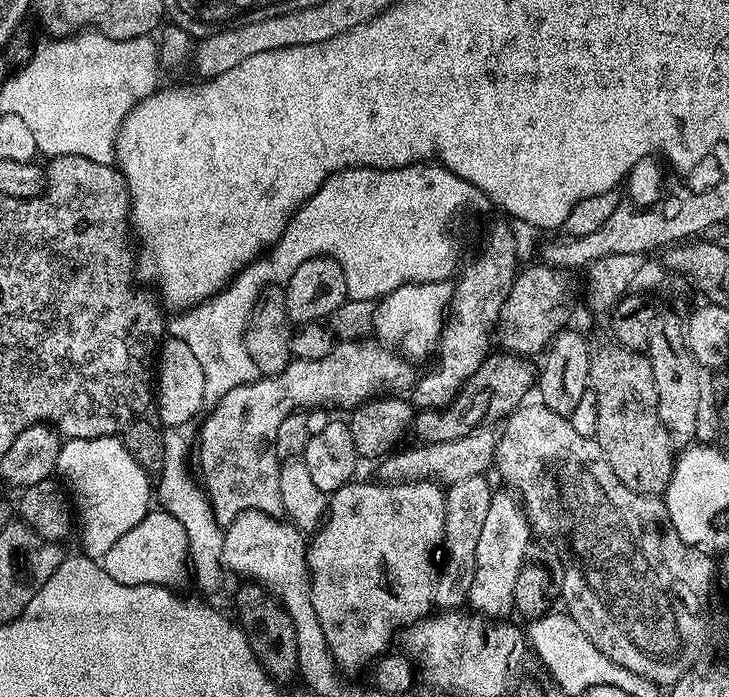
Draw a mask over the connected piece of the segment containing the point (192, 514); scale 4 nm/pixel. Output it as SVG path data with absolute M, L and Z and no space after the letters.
M183 427L174 428L164 437L165 468L158 477L158 504L185 527L191 567L195 570L200 568L196 572L197 586L204 592L216 592L223 586L224 576L226 577L225 569L221 567L224 562L224 528L216 520L207 492L194 476L192 481L192 476L188 473L190 440L188 444L188 436L184 432L187 431Z

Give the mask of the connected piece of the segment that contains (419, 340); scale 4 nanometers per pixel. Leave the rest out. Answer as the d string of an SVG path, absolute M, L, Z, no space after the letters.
M439 280L429 284L404 284L389 296L383 297L376 307L375 320L372 323L375 339L385 348L393 349L399 355L412 360L424 348L433 349L444 328L452 290L453 285L449 281Z

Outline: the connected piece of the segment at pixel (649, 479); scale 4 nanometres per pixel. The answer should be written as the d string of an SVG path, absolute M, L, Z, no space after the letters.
M615 342L595 345L592 348L590 362L590 390L598 402L598 430L595 440L606 454L606 462L610 462L610 470L618 474L618 478L630 490L643 496L663 497L672 481L672 471L676 468L677 457L673 454L674 445L666 426L658 412L658 386L654 382L654 370L650 370L650 362L643 351L627 348Z

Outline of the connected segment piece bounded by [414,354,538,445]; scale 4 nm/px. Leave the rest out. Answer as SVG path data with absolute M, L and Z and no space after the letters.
M516 354L496 355L489 355L447 408L424 410L415 417L414 432L420 435L421 445L450 442L477 431L481 426L492 426L495 420L503 421L525 403L524 395L531 390L532 383L538 380L537 369L536 372L532 369L533 361Z

